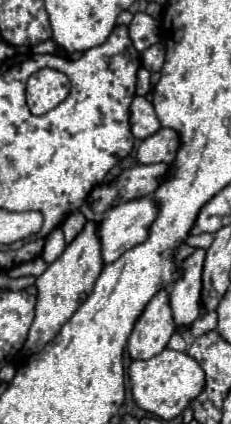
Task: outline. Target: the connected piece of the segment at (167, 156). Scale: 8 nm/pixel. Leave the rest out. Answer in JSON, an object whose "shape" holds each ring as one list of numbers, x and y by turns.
{"shape":[[158,129,154,135,146,137,138,147,138,161,148,163,172,163,180,147,180,137,174,129]]}

